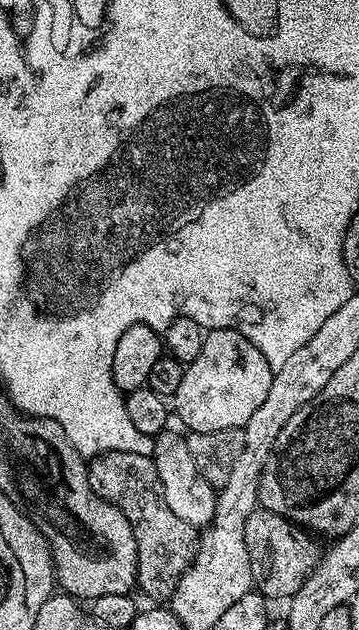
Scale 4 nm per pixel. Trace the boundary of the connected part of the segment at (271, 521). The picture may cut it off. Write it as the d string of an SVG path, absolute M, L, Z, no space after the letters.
M260 507L253 509L251 515L247 515L247 523L243 523L243 543L247 543L247 559L251 563L251 575L256 592L266 599L294 597L299 587L303 587L305 578L310 577L317 568L317 563L323 556L323 549L317 546L316 540L318 541L318 538L312 532L306 531L300 525L294 525L275 511L267 511Z

